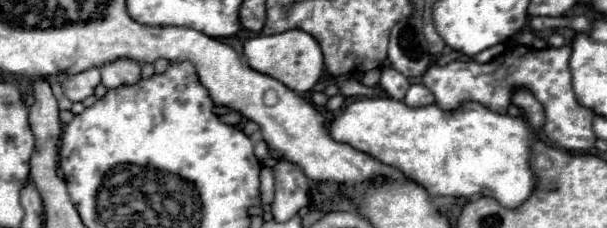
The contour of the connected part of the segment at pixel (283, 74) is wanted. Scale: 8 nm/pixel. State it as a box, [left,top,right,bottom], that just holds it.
[243,30,323,94]

